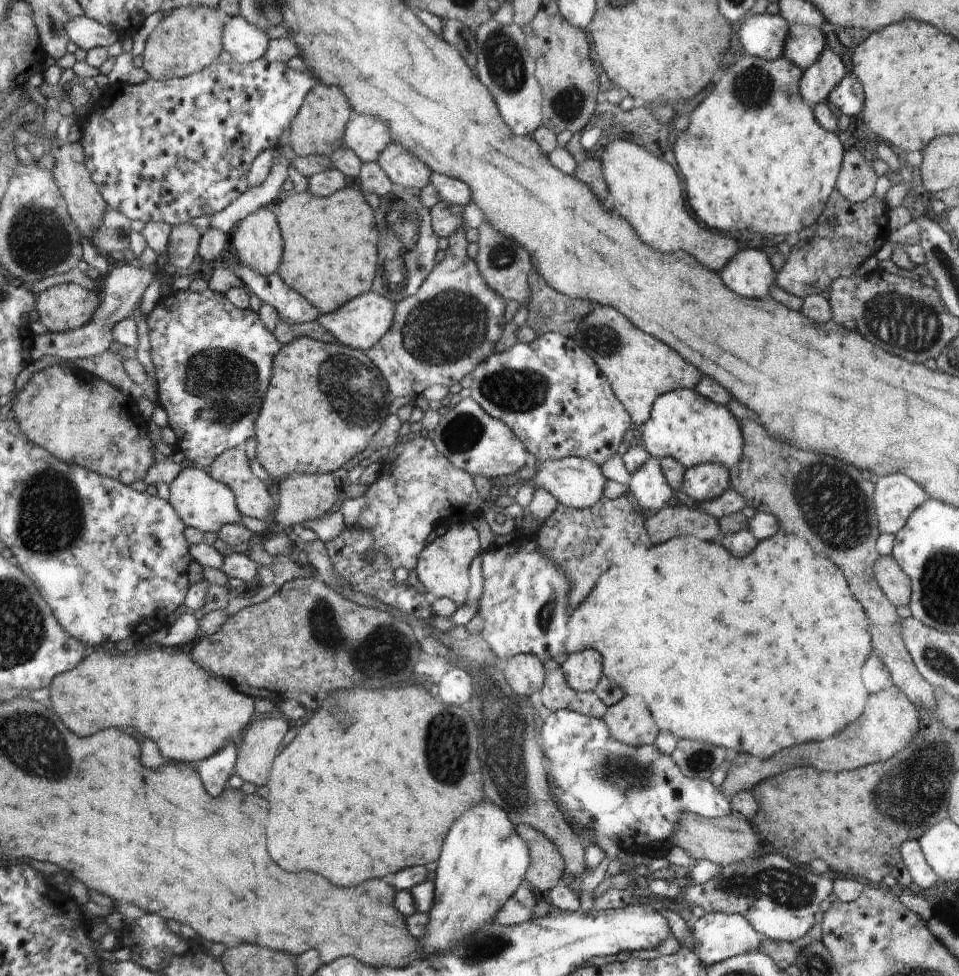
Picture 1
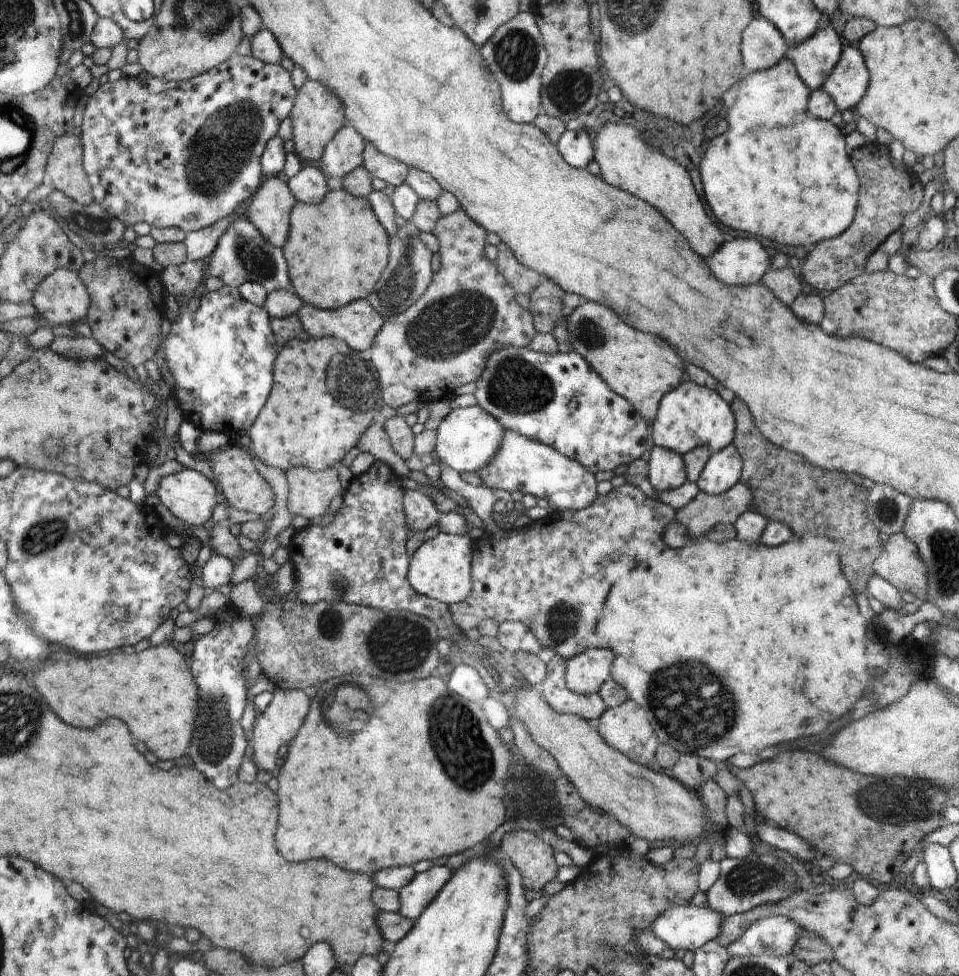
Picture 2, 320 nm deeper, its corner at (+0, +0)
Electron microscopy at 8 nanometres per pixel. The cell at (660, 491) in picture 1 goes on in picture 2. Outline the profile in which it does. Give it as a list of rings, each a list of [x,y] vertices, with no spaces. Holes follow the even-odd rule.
[[[654,447],[647,466],[648,482],[658,492],[674,490],[687,482],[682,456],[676,452]]]

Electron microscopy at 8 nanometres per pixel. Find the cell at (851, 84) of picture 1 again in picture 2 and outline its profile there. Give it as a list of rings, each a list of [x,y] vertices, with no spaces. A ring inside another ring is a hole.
[[[844,45],[841,58],[824,80],[822,90],[833,99],[839,111],[854,110],[866,94],[868,84],[868,68],[862,54],[854,46]]]

